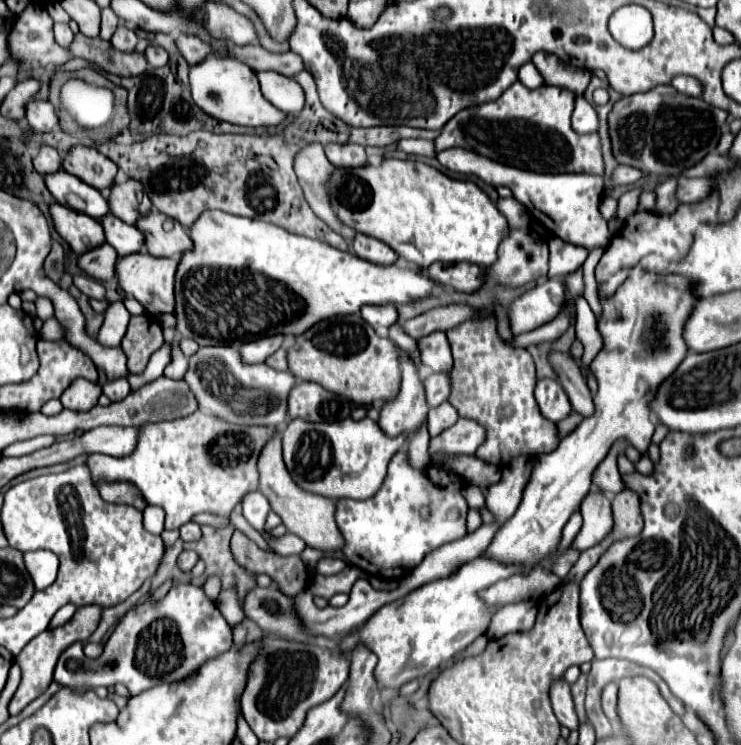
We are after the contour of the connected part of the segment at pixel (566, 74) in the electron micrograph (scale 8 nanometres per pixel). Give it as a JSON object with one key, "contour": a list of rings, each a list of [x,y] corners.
{"contour":[[[536,53],[532,57],[532,63],[536,63],[536,67],[544,75],[546,83],[564,87],[568,91],[574,91],[576,95],[584,95],[584,91],[590,83],[590,71],[566,65],[560,59],[556,59],[556,55]]]}

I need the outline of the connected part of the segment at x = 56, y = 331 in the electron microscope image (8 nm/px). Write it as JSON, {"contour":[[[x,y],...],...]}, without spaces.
{"contour":[[[52,317],[44,321],[40,337],[44,337],[44,339],[64,339],[64,335],[60,335],[60,327],[56,325],[56,321]]]}

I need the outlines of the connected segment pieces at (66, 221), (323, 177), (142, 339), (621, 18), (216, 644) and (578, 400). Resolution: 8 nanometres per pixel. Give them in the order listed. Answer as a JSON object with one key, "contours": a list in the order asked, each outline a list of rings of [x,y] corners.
{"contours":[[[[54,203],[52,219],[54,219],[56,231],[70,243],[70,247],[78,255],[106,243],[102,223],[88,215],[80,215],[78,211],[72,211],[70,207]]],[[[308,145],[304,147],[298,155],[296,155],[296,161],[294,161],[294,169],[296,169],[296,175],[298,175],[298,181],[304,189],[304,195],[306,195],[306,201],[308,205],[312,207],[312,211],[316,211],[316,215],[328,223],[328,227],[332,227],[332,231],[340,233],[344,239],[352,241],[356,233],[356,229],[344,225],[334,207],[332,207],[332,197],[330,197],[330,191],[328,191],[328,183],[332,179],[332,163],[328,161],[326,153],[324,153],[324,147],[320,145]]],[[[138,315],[130,319],[126,339],[122,339],[122,349],[128,357],[128,373],[140,375],[152,353],[164,343],[162,325],[154,315]]],[[[626,5],[610,17],[612,37],[626,49],[640,49],[652,39],[652,15],[640,5]]],[[[184,583],[172,587],[162,599],[146,599],[122,615],[98,659],[76,655],[76,643],[68,647],[58,659],[54,681],[64,687],[88,691],[124,683],[134,695],[138,695],[162,681],[174,683],[194,675],[206,661],[220,657],[230,647],[232,629],[216,603],[210,601],[200,587]]],[[[552,353],[550,361],[552,361],[556,373],[560,375],[560,385],[564,387],[564,391],[572,403],[572,409],[576,413],[580,413],[582,417],[594,415],[596,409],[594,409],[592,393],[588,391],[588,385],[584,383],[584,377],[580,375],[580,369],[574,363],[574,359],[568,355],[562,355],[562,353]]]]}

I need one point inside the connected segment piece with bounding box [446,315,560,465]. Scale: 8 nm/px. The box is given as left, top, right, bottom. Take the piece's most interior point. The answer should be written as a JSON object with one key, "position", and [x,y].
{"position":[491,382]}

